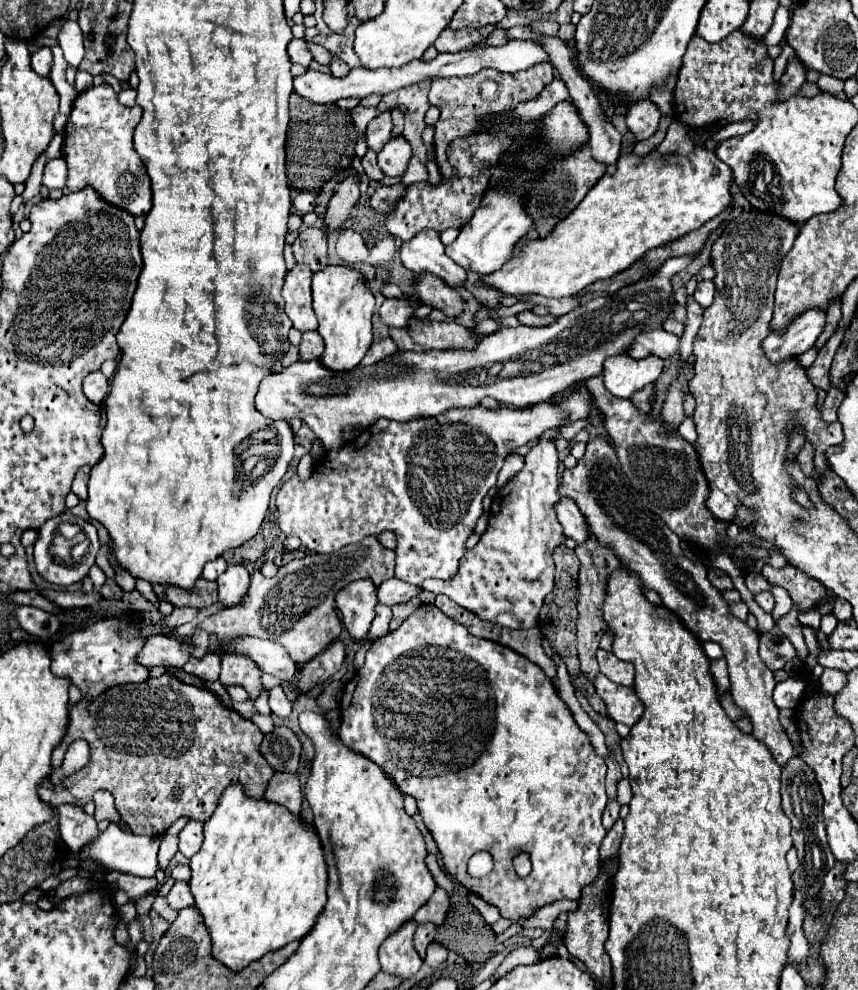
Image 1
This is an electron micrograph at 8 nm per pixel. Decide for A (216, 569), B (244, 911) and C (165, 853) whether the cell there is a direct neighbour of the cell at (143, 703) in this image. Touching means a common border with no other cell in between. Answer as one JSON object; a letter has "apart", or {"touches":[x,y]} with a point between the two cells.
{"A":"apart","B":{"touches":[222,793]},"C":{"touches":[174,822]}}

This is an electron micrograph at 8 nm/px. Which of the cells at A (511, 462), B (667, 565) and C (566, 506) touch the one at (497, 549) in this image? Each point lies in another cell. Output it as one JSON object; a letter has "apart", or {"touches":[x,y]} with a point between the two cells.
{"A":{"touches":[514,476]},"B":{"touches":[559,484]},"C":{"touches":[557,518]}}

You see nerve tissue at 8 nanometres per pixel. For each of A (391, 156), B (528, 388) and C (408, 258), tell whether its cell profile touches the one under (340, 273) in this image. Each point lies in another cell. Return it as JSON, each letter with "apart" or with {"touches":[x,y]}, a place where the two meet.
{"A":"apart","B":{"touches":[336,371]},"C":"apart"}

